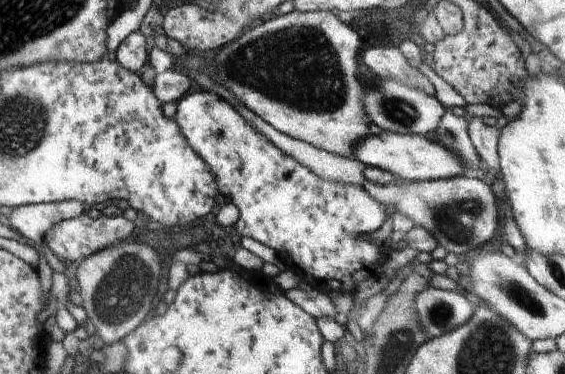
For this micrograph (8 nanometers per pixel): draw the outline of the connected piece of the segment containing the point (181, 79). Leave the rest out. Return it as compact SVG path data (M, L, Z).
M167 70L156 74L152 90L159 103L175 103L192 90L191 85L192 81L184 73Z

